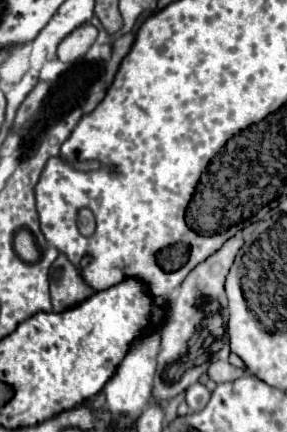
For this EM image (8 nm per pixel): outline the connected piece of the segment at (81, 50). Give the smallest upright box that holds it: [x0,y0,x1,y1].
[57,23,97,63]

